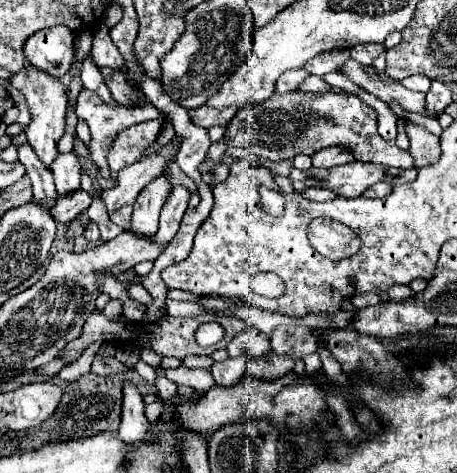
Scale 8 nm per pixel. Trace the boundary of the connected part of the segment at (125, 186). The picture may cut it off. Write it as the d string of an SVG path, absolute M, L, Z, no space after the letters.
M175 135L175 139L167 147L161 147L155 155L143 157L139 163L133 163L131 167L125 167L123 171L119 171L117 187L101 193L107 205L107 211L115 211L123 205L135 203L135 199L147 187L147 183L157 179L157 175L165 171L165 165L175 159L179 147L181 147L181 137Z

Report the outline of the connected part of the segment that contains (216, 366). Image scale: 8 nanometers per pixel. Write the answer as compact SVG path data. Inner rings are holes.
M239 355L239 357L229 357L221 363L213 363L211 373L215 377L215 383L221 387L237 385L247 371L247 361L249 361L249 355Z

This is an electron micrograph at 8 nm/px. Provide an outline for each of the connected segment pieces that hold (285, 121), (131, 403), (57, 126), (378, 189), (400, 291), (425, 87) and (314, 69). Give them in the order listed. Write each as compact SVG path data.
M285 93L275 95L255 107L241 109L227 125L227 145L247 147L259 159L283 161L299 153L313 155L329 145L349 147L357 161L377 163L385 167L411 169L413 159L399 149L395 141L387 141L377 133L377 113L359 97L349 93Z
M125 381L123 385L123 407L121 407L121 425L119 425L119 437L125 443L135 443L147 437L149 421L145 417L145 403L141 393L131 381Z
M25 67L23 71L15 73L9 77L9 85L21 91L27 99L29 113L31 113L31 123L27 127L27 141L39 155L39 159L49 167L53 159L57 157L57 141L65 133L65 107L67 107L67 95L65 87L59 81L59 77L47 75L45 71L39 71L39 67Z
M375 183L375 185L371 185L363 195L365 197L387 197L389 193L391 193L391 185L389 183Z
M395 285L395 287L389 287L389 299L393 301L405 301L409 297L413 297L413 289L409 285Z
M411 75L407 79L401 81L405 87L409 89L415 89L415 91L421 91L421 93L427 93L429 91L429 85L431 85L431 79L425 77L425 75Z
M349 49L347 51L329 51L323 55L317 55L315 59L309 59L303 69L309 75L325 75L331 71L337 71L345 61L349 59Z

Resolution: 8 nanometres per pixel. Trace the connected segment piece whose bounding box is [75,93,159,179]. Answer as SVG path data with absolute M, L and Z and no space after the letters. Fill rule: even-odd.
M79 93L77 111L75 111L75 113L77 113L77 117L83 119L83 121L89 125L89 129L91 129L91 145L89 145L89 149L91 149L91 159L95 161L95 165L99 167L99 171L101 171L101 175L103 175L105 179L109 179L109 175L111 175L111 171L109 171L109 167L107 167L107 151L109 151L111 143L117 139L117 135L119 135L121 131L125 131L127 127L135 125L135 123L141 123L141 121L149 121L149 119L157 119L157 117L159 117L157 107L153 107L149 101L145 101L143 105L135 105L135 107L123 107L123 105L111 107L111 105L105 105L105 103L99 99L99 95L95 95L95 93Z

